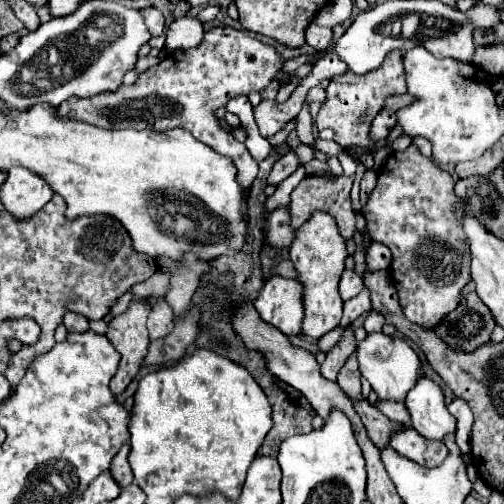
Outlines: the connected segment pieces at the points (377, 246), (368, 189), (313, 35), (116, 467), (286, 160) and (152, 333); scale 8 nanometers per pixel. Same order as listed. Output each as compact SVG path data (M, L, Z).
M373 242L367 250L367 266L369 266L369 270L389 270L391 268L391 250L381 242Z
M367 170L365 176L363 176L363 180L361 180L361 206L367 204L373 188L375 188L375 184L377 184L377 174L373 170Z
M311 23L306 30L306 43L316 51L323 51L330 45L333 32L330 28Z
M123 446L121 450L119 450L119 454L113 458L113 462L111 462L111 474L115 476L115 480L121 484L121 488L125 488L127 484L131 484L133 482L133 470L131 470L131 466L129 466L129 460L127 460L127 456L129 456L129 446Z
M287 152L283 158L279 158L279 160L275 162L275 166L273 166L267 182L269 182L269 184L279 184L279 182L283 182L289 174L293 174L299 166L301 166L301 162L299 162L297 154L295 154L295 152Z
M159 300L153 304L153 310L149 314L147 320L147 328L149 328L149 338L157 340L157 338L165 338L173 328L175 328L175 316L169 304L165 304L165 300Z

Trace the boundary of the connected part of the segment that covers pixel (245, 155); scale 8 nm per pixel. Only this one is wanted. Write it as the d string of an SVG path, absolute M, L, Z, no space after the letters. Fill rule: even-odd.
M215 26L205 32L199 46L175 50L167 54L157 66L139 74L131 86L121 84L115 92L101 92L91 98L71 96L59 106L63 118L83 120L99 128L151 128L151 130L189 130L197 140L211 146L215 152L229 156L239 170L239 182L251 186L257 176L257 160L249 154L243 142L237 142L227 130L219 126L215 110L225 106L233 96L265 90L279 70L283 58L273 44L265 44L243 30L231 26Z

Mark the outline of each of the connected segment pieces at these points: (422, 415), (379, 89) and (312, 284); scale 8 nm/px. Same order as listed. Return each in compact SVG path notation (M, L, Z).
M419 380L419 384L415 384L415 388L407 394L405 406L411 412L413 426L419 434L443 442L447 434L457 432L457 420L449 414L443 390L433 380Z
M391 50L381 64L381 68L371 70L367 74L353 74L347 70L343 76L333 76L327 86L327 98L321 104L321 110L315 118L317 128L333 128L335 130L335 142L341 146L373 146L373 142L367 138L371 120L379 114L383 108L383 100L391 94L403 94L407 92L405 86L405 70L403 70L403 54L399 50Z
M315 210L311 218L295 232L295 240L289 248L289 258L295 264L299 276L297 280L305 286L303 304L305 304L305 320L303 320L303 334L311 338L321 338L335 326L339 326L343 316L343 298L339 296L339 276L345 270L347 260L347 242L341 236L335 220L331 214Z

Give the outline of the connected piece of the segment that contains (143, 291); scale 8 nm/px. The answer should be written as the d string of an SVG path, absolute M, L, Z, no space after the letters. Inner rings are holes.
M155 272L147 282L135 284L131 288L133 298L147 298L147 296L155 296L155 298L163 298L167 292L167 284L169 284L169 276L165 272Z

